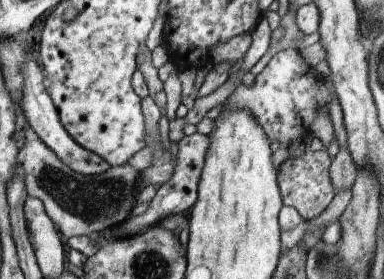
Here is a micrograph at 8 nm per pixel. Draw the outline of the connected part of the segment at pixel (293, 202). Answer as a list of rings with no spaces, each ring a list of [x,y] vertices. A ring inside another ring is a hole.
[[[327,146],[321,151],[306,150],[300,157],[290,157],[281,163],[278,169],[278,186],[282,195],[282,203],[293,206],[301,214],[303,220],[316,218],[333,201],[335,189],[329,179],[331,157]]]

